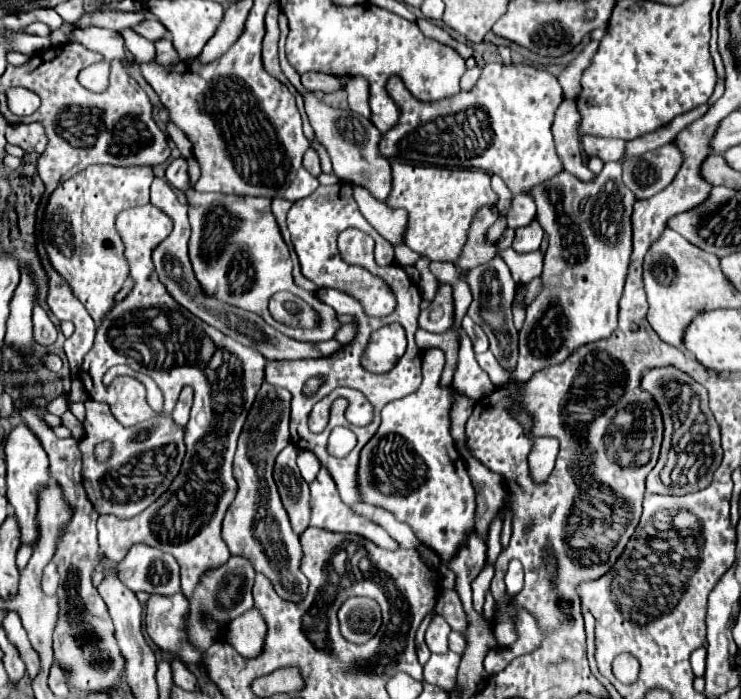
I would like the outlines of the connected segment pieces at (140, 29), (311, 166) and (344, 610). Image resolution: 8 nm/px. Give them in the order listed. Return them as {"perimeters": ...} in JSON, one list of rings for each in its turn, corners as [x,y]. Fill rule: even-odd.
{"perimeters":[[[[153,17],[153,19],[147,19],[147,21],[143,21],[143,23],[139,23],[139,25],[135,25],[133,27],[139,35],[143,35],[145,39],[149,39],[149,41],[159,41],[159,39],[163,39],[163,37],[167,37],[167,29]]],[[[313,147],[307,149],[305,157],[303,157],[303,167],[313,175],[313,177],[319,177],[321,175],[321,165],[319,165],[319,155]]],[[[351,597],[339,609],[341,633],[351,643],[367,643],[381,627],[381,609],[369,597]]]]}

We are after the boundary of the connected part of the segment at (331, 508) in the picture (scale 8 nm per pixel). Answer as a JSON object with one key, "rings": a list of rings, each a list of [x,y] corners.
{"rings":[[[321,465],[319,469],[319,475],[317,479],[309,485],[311,487],[311,505],[313,505],[313,517],[311,517],[311,525],[313,527],[321,527],[321,529],[329,529],[329,531],[341,531],[341,533],[357,533],[369,541],[373,541],[377,547],[383,547],[383,549],[399,549],[399,543],[377,523],[373,523],[371,519],[359,515],[359,513],[353,513],[339,497],[339,491],[337,491],[337,485],[333,481],[333,477],[329,475],[329,471]]]}

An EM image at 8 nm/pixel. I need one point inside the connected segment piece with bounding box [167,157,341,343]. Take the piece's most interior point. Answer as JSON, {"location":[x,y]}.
{"location":[238,256]}

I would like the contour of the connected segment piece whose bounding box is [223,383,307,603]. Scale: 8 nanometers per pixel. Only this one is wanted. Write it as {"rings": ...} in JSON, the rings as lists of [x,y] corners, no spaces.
{"rings":[[[269,383],[261,385],[235,453],[233,473],[239,483],[239,491],[223,519],[223,541],[227,543],[231,555],[249,559],[255,571],[263,573],[283,599],[297,603],[307,593],[307,577],[299,569],[303,551],[299,537],[289,525],[289,517],[283,509],[281,497],[273,481],[275,459],[291,441],[289,403],[291,393],[287,389],[273,387]]]}

